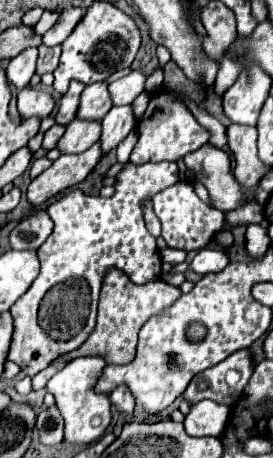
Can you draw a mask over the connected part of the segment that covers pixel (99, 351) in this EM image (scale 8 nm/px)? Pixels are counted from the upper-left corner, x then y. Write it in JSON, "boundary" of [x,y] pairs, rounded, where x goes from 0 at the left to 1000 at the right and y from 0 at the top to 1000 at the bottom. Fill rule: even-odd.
{"boundary":[[[440,590],[396,594],[396,603],[381,603],[381,620],[374,620],[374,638],[366,638],[366,664],[359,664],[359,707],[352,707],[337,734],[322,734],[308,755],[293,755],[278,769],[256,769],[249,777],[220,777],[220,786],[190,790],[176,803],[139,812],[117,825],[117,852],[161,847],[176,838],[176,830],[212,808],[234,803],[242,790],[293,782],[293,777],[374,777],[396,795],[484,790],[484,777],[498,773],[498,734],[505,734],[505,721],[527,707],[527,699],[542,699],[542,690],[564,690],[571,681],[615,672],[615,664],[637,664],[645,651],[659,651],[659,642],[667,642],[659,629],[623,624],[593,611],[564,611],[564,616],[498,624],[469,607],[454,607]]]}

